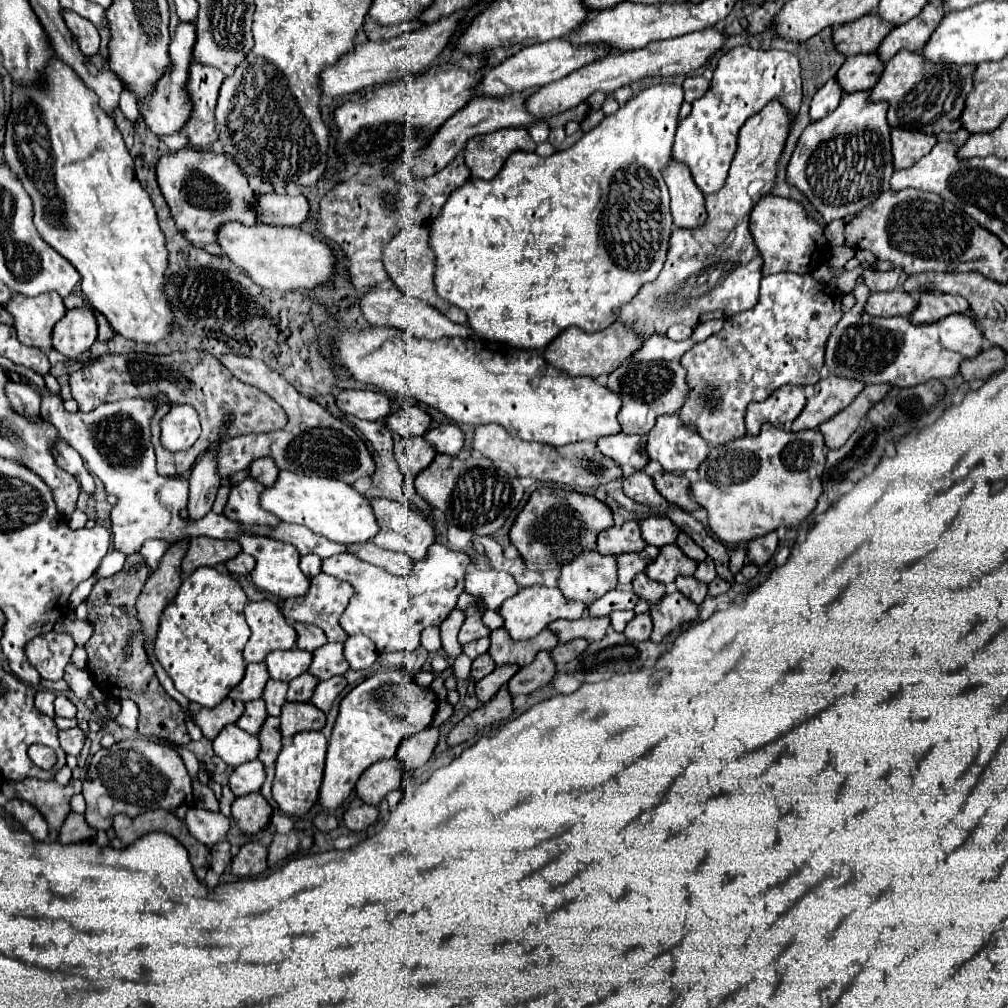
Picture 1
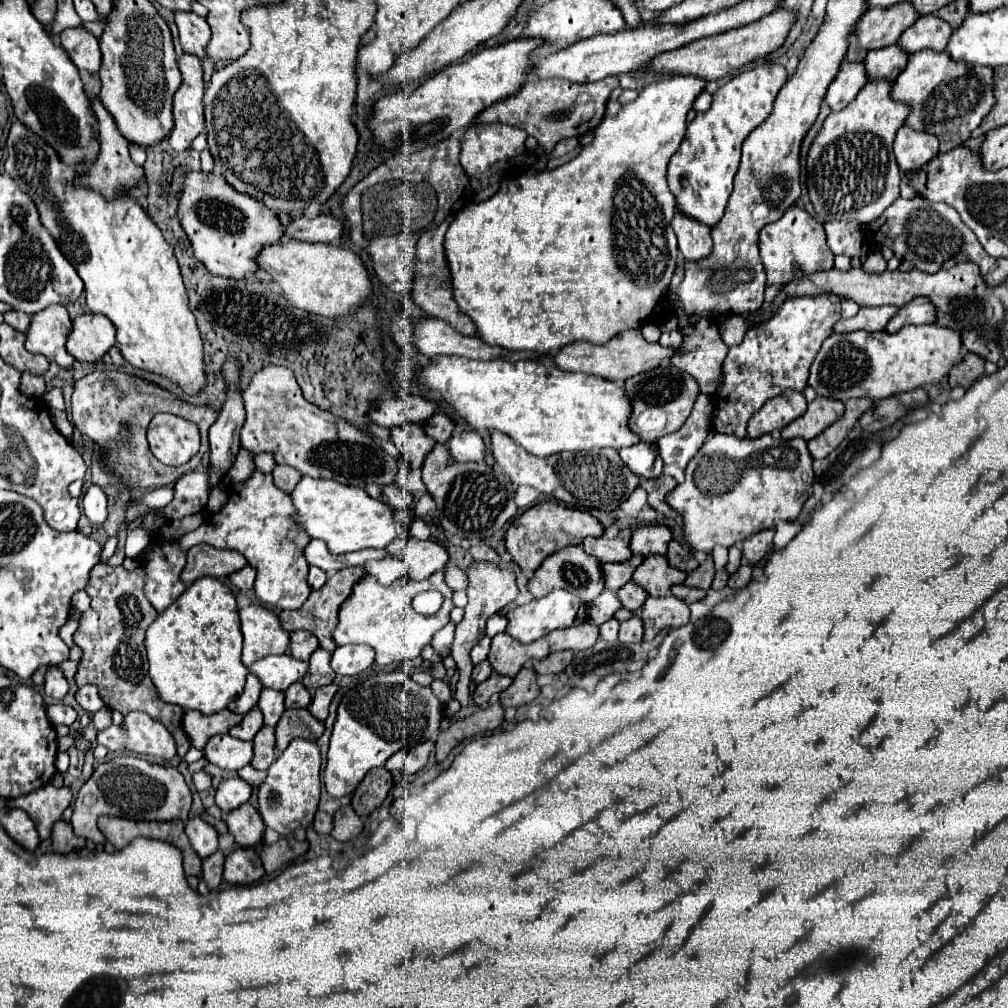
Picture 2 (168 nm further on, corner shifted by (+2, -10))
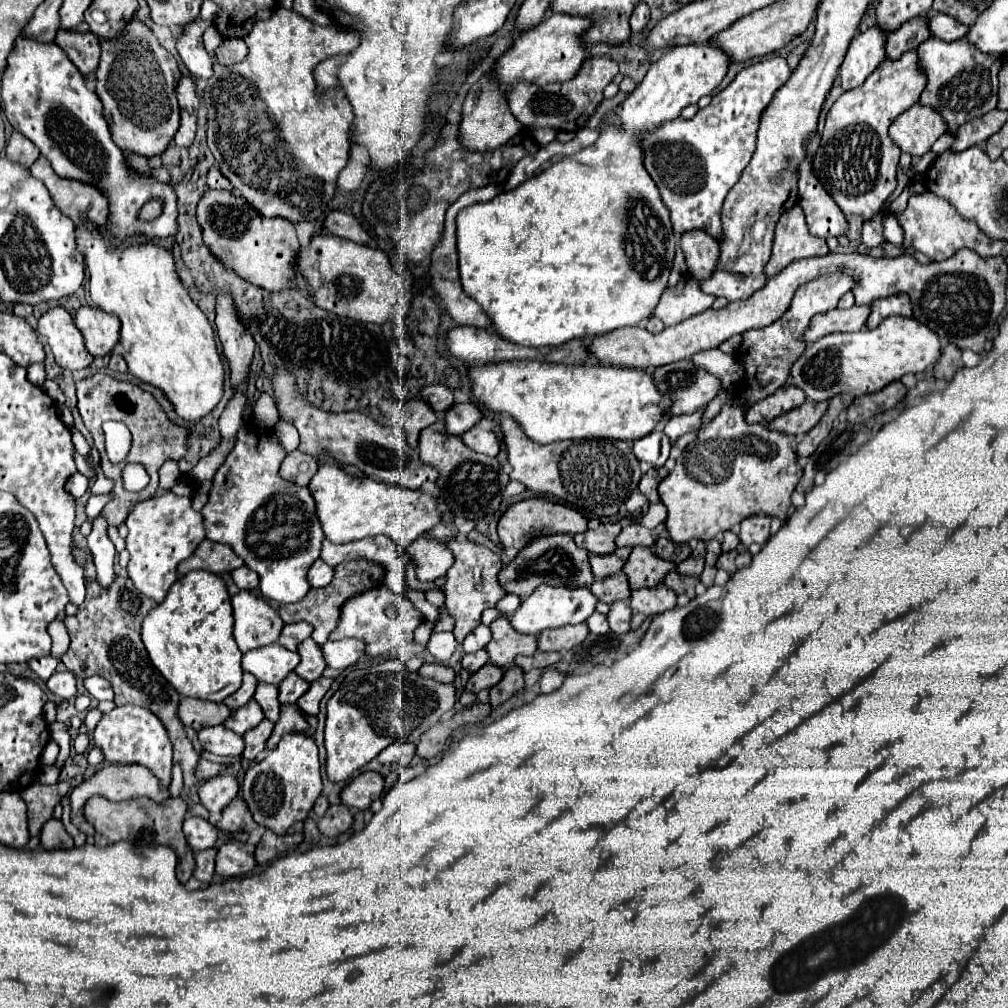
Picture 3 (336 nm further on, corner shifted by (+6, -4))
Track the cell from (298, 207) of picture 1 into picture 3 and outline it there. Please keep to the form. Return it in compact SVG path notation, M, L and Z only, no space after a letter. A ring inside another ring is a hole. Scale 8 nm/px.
M331 212L325 220L325 228L341 238L349 238L353 242L369 242L371 236L369 232L363 230L363 226L357 222L357 218L353 214L345 214L345 212Z

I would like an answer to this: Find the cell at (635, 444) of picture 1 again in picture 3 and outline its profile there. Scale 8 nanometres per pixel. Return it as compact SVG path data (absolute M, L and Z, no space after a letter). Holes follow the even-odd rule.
M655 430L653 434L647 434L633 442L635 456L649 466L663 466L669 458L669 450L671 440L661 430Z

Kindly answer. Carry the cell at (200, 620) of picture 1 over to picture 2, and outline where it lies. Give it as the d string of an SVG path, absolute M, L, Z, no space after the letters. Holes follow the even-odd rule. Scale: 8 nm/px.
M217 578L195 580L147 628L149 676L165 702L185 710L217 714L243 690L247 668L241 664L243 634L233 592Z

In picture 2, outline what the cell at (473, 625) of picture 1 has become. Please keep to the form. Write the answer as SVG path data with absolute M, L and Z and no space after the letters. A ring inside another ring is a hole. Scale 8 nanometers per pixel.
M487 562L473 564L471 568L467 568L467 576L469 576L469 588L467 588L469 604L465 606L463 620L455 628L455 640L451 644L451 656L453 656L453 660L457 664L457 670L459 670L459 676L461 676L459 682L457 682L453 698L461 706L467 706L467 700L469 700L469 682L471 682L471 670L473 670L473 664L471 664L471 658L469 658L471 648L485 636L485 624L487 624L487 620L499 608L503 608L505 604L513 602L517 598L517 594L519 594L517 584L515 584L515 574L509 572L509 570L501 570L501 568L493 566L493 564L487 564Z

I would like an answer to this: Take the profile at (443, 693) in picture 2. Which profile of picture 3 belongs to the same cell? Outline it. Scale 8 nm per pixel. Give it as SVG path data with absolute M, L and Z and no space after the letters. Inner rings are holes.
M427 662L427 664L421 666L419 672L425 678L435 678L439 682L453 682L453 678L455 678L453 668L447 666L447 664L443 664L443 662Z

